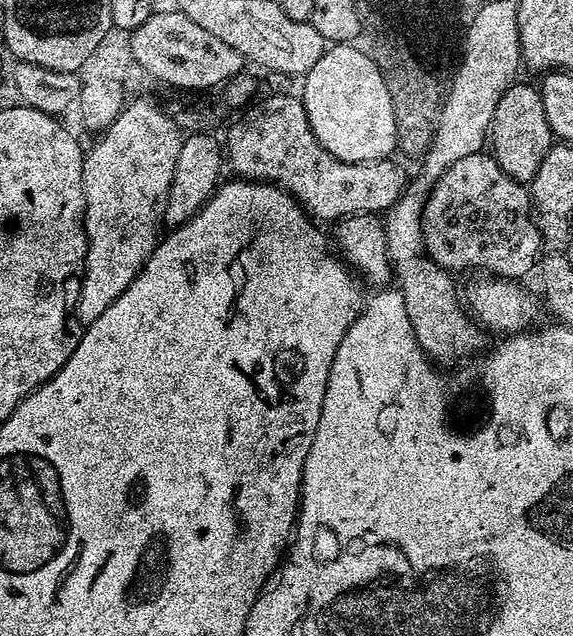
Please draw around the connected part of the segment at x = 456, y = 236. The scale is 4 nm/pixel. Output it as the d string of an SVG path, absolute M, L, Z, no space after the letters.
M488 151L466 155L466 159L458 159L458 163L445 172L448 178L439 181L439 188L434 188L436 197L427 196L432 206L424 207L424 226L428 228L428 240L424 242L427 256L445 271L476 269L472 271L509 279L524 279L531 269L533 272L542 257L542 234L535 220L530 219L534 210L529 186L506 175Z

